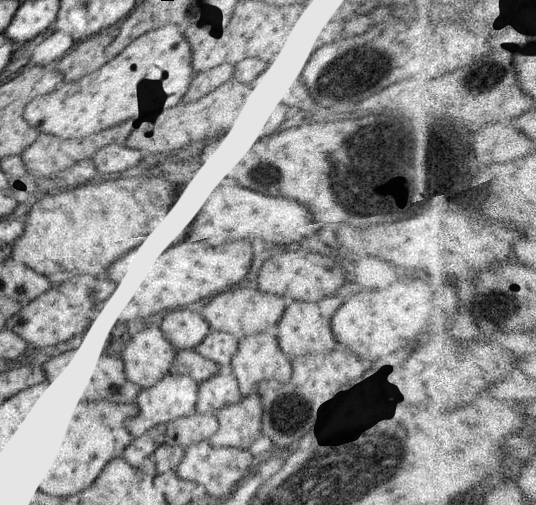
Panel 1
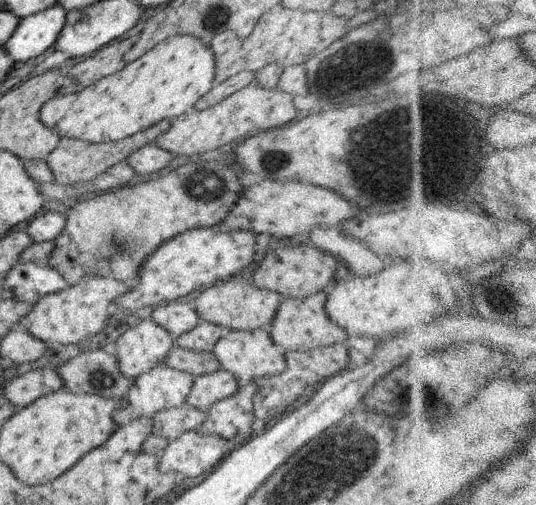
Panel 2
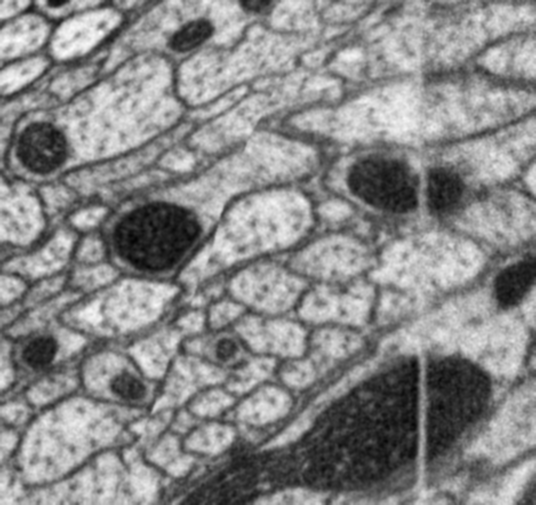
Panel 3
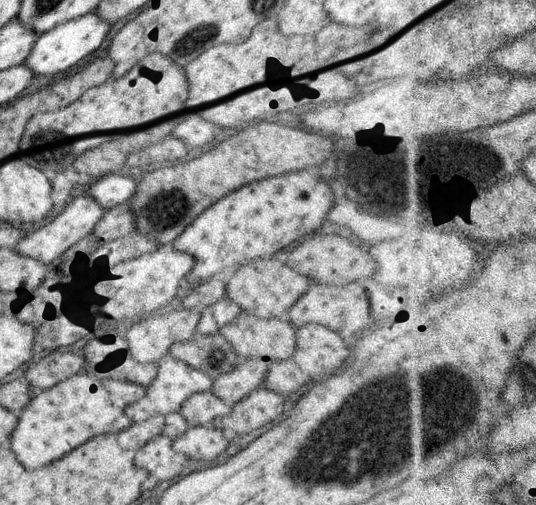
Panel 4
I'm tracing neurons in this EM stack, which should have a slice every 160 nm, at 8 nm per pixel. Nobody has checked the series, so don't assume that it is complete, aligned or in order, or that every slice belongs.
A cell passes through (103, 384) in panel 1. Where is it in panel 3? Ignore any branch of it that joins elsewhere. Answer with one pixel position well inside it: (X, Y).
(109, 375)

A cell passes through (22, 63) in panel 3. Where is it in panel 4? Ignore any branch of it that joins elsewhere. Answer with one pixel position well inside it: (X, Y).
(0, 88)

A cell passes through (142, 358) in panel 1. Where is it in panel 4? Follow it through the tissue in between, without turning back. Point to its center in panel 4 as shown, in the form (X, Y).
(151, 340)

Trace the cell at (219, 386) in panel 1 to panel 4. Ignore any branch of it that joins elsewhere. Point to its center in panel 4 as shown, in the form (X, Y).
(248, 374)

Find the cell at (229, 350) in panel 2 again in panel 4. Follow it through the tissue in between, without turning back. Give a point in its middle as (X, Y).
(254, 338)

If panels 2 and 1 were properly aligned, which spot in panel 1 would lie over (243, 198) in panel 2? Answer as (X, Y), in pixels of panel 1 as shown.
(241, 204)

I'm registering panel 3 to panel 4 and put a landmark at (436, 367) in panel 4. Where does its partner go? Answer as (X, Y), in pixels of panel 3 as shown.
(443, 361)

